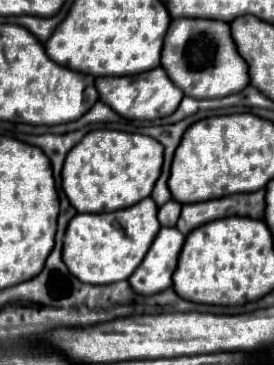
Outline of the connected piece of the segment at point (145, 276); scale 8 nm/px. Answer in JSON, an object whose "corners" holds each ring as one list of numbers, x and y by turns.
{"corners":[[161,227,143,263,129,277,133,291,139,295,155,295,169,289,173,285,171,277,177,269,177,259,183,243,185,235,181,231,175,227]]}

